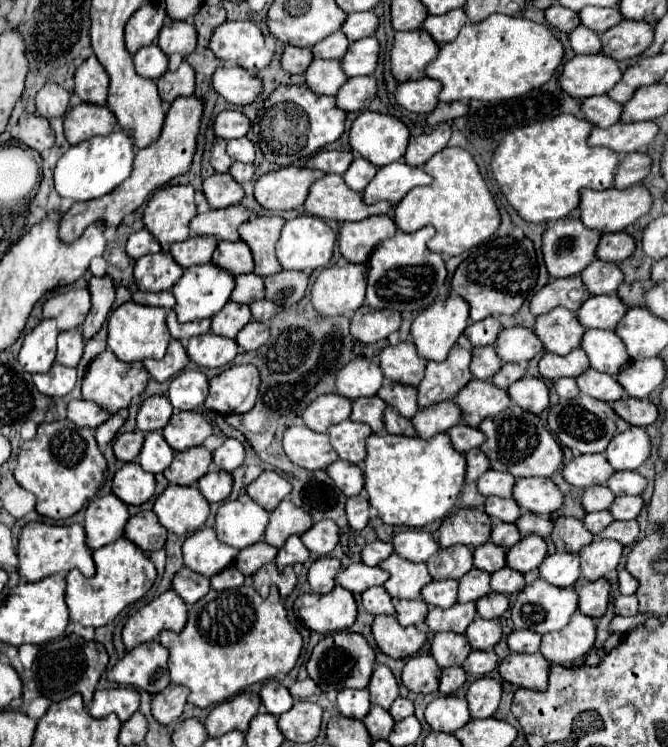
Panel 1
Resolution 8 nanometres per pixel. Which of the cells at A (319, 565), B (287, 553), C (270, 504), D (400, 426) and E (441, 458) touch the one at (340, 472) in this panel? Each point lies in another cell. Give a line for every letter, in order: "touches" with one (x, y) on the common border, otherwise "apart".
A: apart
B: apart
C: apart
D: apart
E: touches (364, 480)

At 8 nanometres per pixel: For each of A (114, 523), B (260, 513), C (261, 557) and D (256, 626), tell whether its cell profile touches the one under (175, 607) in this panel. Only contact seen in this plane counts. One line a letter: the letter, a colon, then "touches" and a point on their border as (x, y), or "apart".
A: apart
B: apart
C: apart
D: touches (176, 631)

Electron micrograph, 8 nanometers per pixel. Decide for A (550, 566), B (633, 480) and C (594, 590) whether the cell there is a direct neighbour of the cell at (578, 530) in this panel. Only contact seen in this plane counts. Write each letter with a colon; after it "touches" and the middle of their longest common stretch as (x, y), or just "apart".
A: touches (569, 552)
B: apart
C: apart

